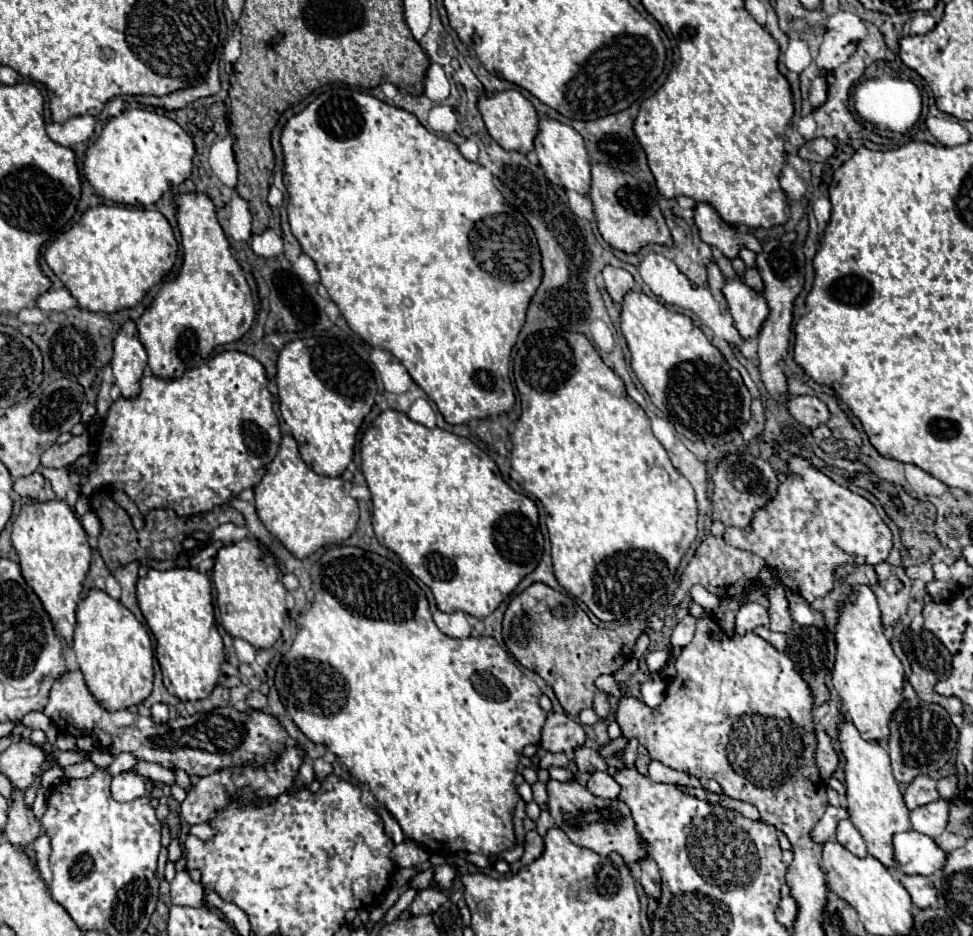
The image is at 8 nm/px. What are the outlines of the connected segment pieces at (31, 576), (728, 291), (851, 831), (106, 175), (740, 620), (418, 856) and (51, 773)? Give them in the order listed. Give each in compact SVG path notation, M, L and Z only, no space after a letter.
M49 501L49 503L27 503L23 505L17 521L13 523L13 547L19 555L19 565L27 585L37 593L43 603L43 609L51 617L57 635L71 645L73 627L75 627L75 611L81 601L83 581L91 563L91 545L87 541L87 533L83 531L79 519L69 509L65 501Z
M727 281L723 287L723 295L727 299L729 311L733 315L735 327L745 341L751 341L759 335L763 321L769 315L767 301L761 293L747 287L743 281Z
M845 819L837 823L837 833L835 833L837 843L841 843L849 853L853 853L855 857L865 857L867 855L867 845L863 841L863 837L859 835L859 831L855 829L855 825Z
M127 109L119 117L109 119L101 135L97 137L97 141L87 149L85 175L89 183L95 187L95 191L109 201L115 201L121 205L133 205L133 207L137 205L151 207L163 197L163 193L167 193L169 189L181 185L185 179L191 177L193 157L195 157L193 137L187 131L183 131L173 119L157 115L155 111Z
M759 603L743 605L735 615L735 633L745 635L747 631L753 631L757 625L763 625L763 627L769 625L767 609L761 607Z
M405 841L405 843L399 843L393 853L391 853L391 859L397 863L397 867L411 867L411 865L421 865L429 859L427 851L423 847L419 847L417 843L411 843L411 841Z
M53 765L53 767L45 769L45 771L43 771L43 775L41 775L43 787L55 787L55 785L59 785L63 779L65 779L65 773L63 773L63 769L61 769L61 767L57 767L57 765Z

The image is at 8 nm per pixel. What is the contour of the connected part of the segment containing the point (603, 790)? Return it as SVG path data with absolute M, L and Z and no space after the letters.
M595 771L595 773L591 773L591 777L589 777L589 781L587 781L587 791L593 793L595 797L617 799L621 787L615 783L615 779L613 779L609 773Z

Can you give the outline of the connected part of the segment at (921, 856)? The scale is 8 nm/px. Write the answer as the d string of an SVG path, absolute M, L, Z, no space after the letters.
M911 829L911 831L895 835L893 847L895 847L897 869L901 873L929 877L935 871L945 867L947 853L929 835L923 835Z

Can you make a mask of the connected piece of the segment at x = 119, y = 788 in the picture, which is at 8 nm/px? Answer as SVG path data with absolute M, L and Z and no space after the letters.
M125 771L125 773L119 773L113 777L111 789L113 789L113 799L125 803L125 801L141 797L145 793L145 783L137 773Z

